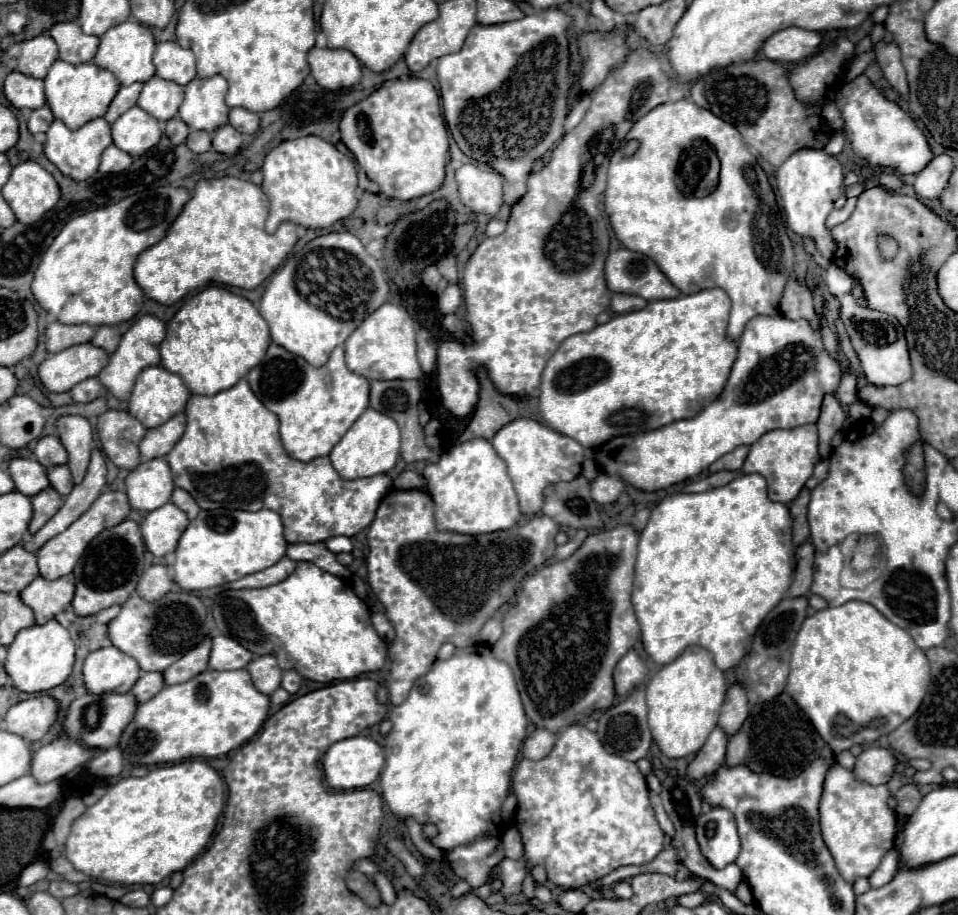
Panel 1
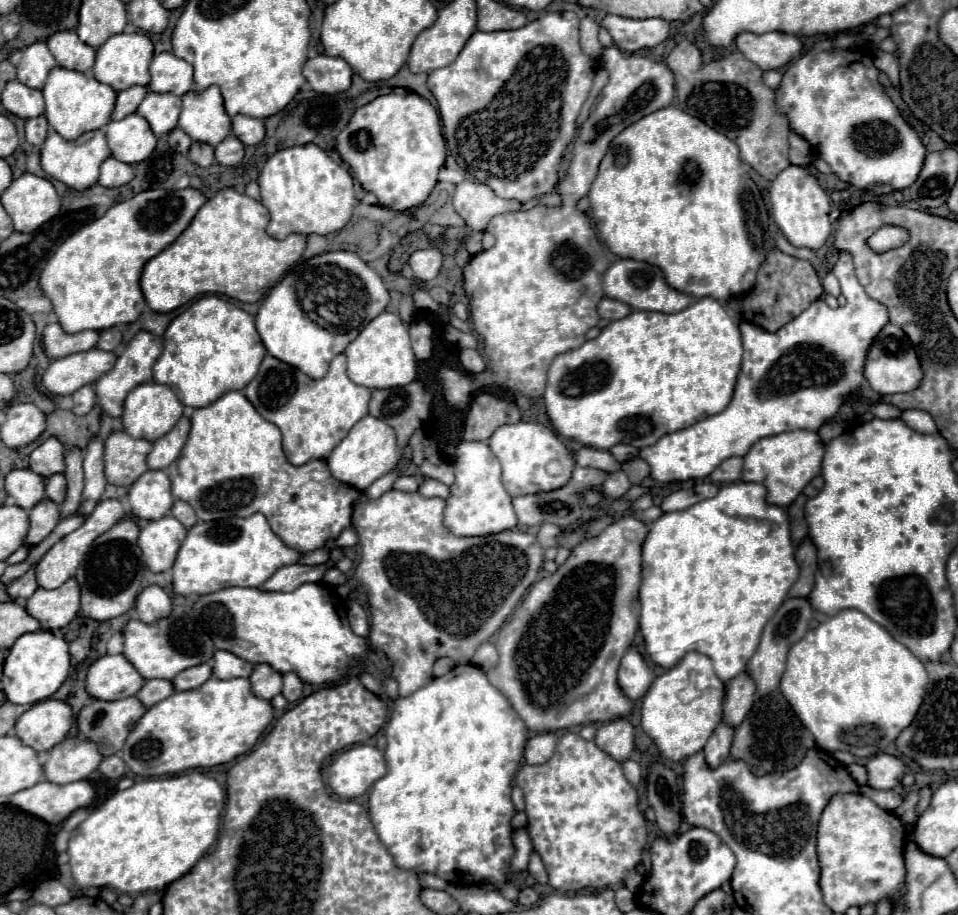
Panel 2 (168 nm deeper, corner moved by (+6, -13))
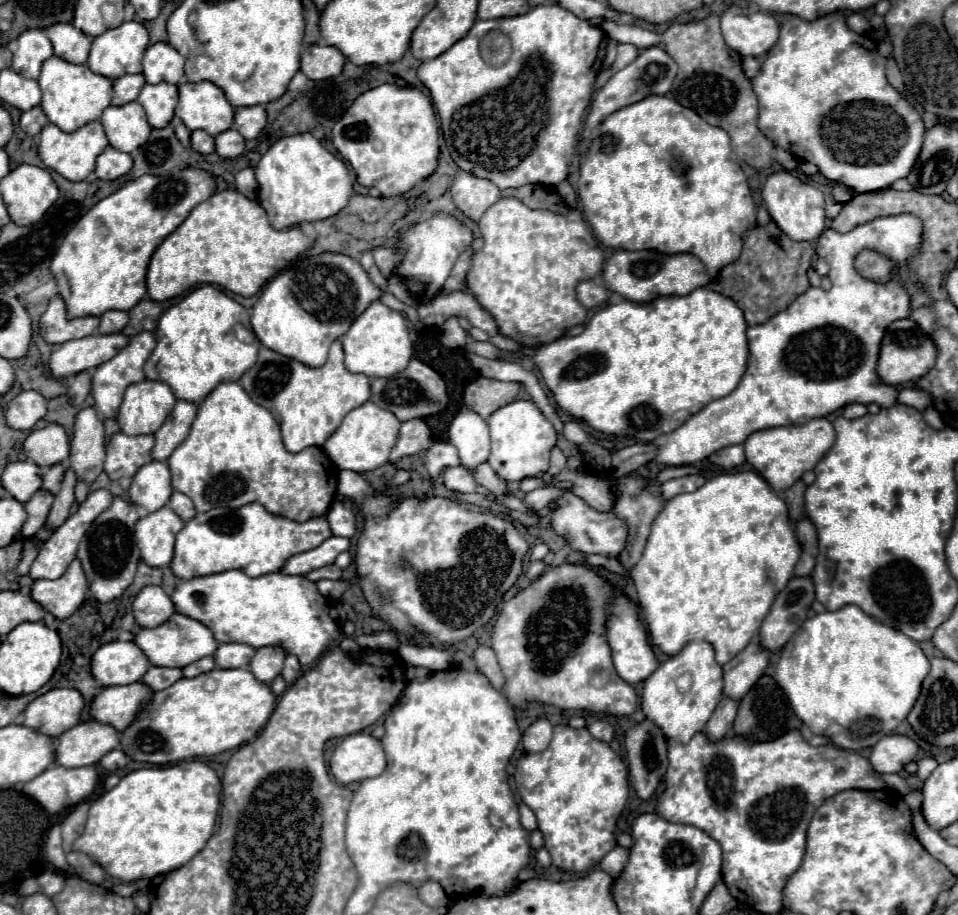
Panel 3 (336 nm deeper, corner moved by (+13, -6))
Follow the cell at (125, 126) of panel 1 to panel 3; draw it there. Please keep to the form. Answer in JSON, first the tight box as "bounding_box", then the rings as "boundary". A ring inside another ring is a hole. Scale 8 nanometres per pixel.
{"bounding_box":[102,101,150,153],"boundary":[[[138,101],[114,107],[110,105],[102,113],[102,125],[106,137],[110,137],[110,145],[118,151],[132,153],[140,145],[144,145],[150,137],[150,125],[146,121],[144,107]]]}

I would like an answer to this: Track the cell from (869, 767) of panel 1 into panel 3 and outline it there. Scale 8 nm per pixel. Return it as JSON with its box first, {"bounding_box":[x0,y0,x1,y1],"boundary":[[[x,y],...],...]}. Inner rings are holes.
{"bounding_box":[870,735,920,773],"boundary":[[[906,735],[882,737],[870,753],[870,763],[878,773],[900,773],[920,751],[918,743]]]}

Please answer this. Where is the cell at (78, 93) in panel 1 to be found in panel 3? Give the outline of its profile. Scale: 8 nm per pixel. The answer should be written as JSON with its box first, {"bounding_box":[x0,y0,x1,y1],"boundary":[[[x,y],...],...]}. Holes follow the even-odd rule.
{"bounding_box":[38,55,112,133],"boundary":[[[56,55],[42,65],[38,83],[42,89],[42,109],[46,117],[66,133],[100,119],[102,111],[110,105],[112,99],[112,79],[92,73],[88,65],[74,65]]]}

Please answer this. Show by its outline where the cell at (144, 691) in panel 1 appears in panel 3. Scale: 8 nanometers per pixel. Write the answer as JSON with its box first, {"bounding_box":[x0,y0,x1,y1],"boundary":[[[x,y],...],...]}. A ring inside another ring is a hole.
{"bounding_box":[142,667,182,691],"boundary":[[[150,667],[144,675],[142,683],[150,685],[154,691],[166,689],[174,685],[178,679],[182,679],[182,669],[170,669],[170,667]]]}

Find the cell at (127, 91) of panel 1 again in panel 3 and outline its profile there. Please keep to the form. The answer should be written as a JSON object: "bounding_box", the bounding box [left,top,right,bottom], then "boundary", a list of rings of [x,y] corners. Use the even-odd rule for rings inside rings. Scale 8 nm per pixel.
{"bounding_box":[112,75,144,105],"boundary":[[[122,75],[114,81],[114,99],[112,105],[126,105],[130,101],[134,101],[140,93],[140,89],[144,87],[144,77],[138,75]]]}

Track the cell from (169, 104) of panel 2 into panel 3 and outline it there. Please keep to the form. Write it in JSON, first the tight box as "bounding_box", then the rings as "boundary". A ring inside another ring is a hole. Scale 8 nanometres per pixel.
{"bounding_box":[138,81,178,127],"boundary":[[[164,81],[156,85],[146,83],[138,95],[138,103],[146,109],[148,123],[152,127],[166,127],[178,103],[178,87]]]}

